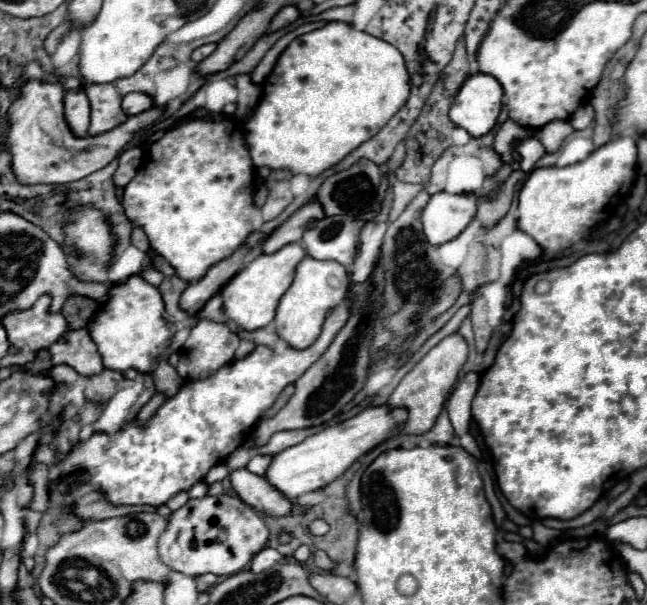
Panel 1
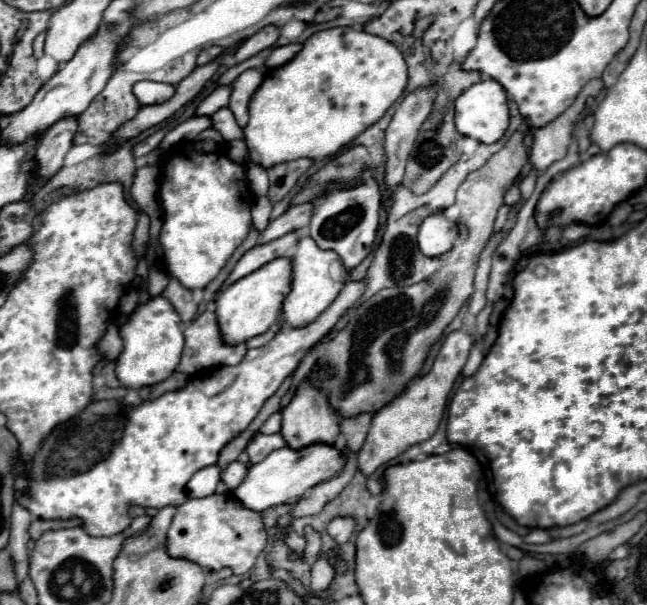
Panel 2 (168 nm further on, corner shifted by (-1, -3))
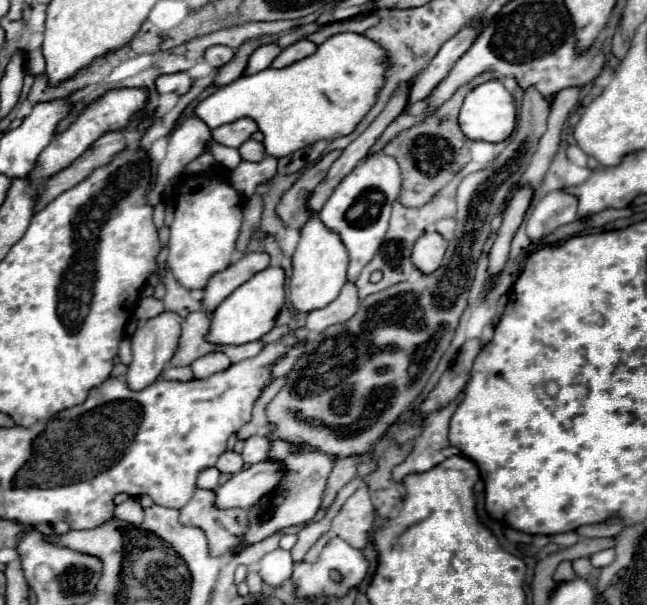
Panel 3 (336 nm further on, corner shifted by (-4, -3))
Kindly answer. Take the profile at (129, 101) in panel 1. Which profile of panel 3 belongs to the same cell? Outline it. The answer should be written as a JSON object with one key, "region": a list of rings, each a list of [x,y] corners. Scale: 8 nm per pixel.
{"region":[[[188,73],[160,75],[160,77],[156,79],[156,91],[158,91],[158,95],[166,95],[166,93],[184,95],[184,93],[188,93],[190,87],[192,87],[192,79],[190,79]]]}

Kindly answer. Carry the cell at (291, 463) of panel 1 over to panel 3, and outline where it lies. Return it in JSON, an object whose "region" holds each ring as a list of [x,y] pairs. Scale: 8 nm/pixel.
{"region":[[[270,459],[256,463],[244,471],[232,475],[224,487],[216,489],[216,505],[220,509],[244,507],[250,509],[266,491],[274,491],[282,479],[282,463],[270,463]]]}

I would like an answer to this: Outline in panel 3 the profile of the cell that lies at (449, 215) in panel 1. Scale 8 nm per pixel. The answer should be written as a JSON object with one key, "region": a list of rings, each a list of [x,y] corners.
{"region":[[[424,233],[412,251],[412,261],[414,265],[424,271],[424,273],[432,273],[440,267],[442,257],[446,253],[446,241],[440,233]]]}

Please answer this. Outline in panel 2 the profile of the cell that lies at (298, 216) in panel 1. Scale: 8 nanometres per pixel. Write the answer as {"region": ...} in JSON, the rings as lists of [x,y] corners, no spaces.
{"region":[[[287,233],[285,237],[281,239],[275,239],[271,243],[265,243],[265,245],[255,245],[253,249],[249,249],[241,259],[239,263],[235,265],[235,269],[231,271],[231,275],[225,279],[223,287],[239,281],[241,277],[257,271],[259,267],[263,267],[265,263],[277,259],[277,257],[285,257],[289,249],[293,249],[297,245],[297,233]]]}

